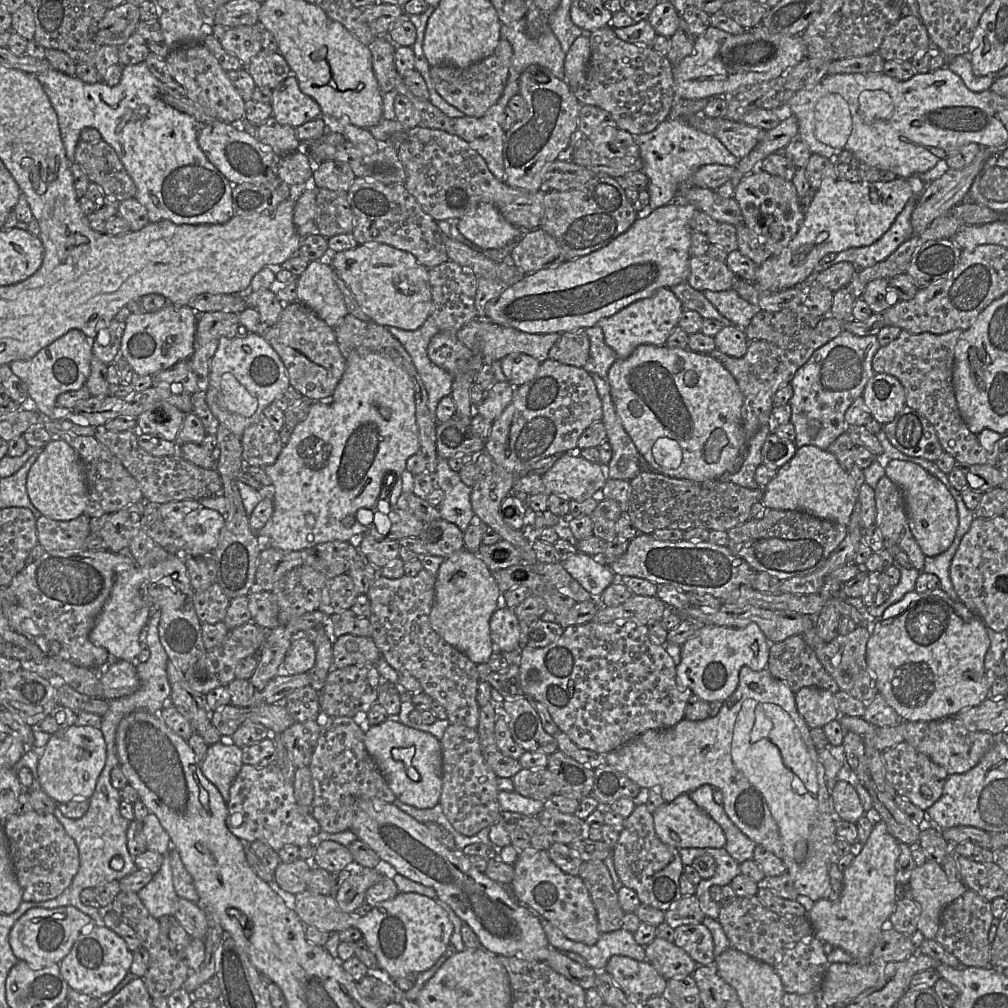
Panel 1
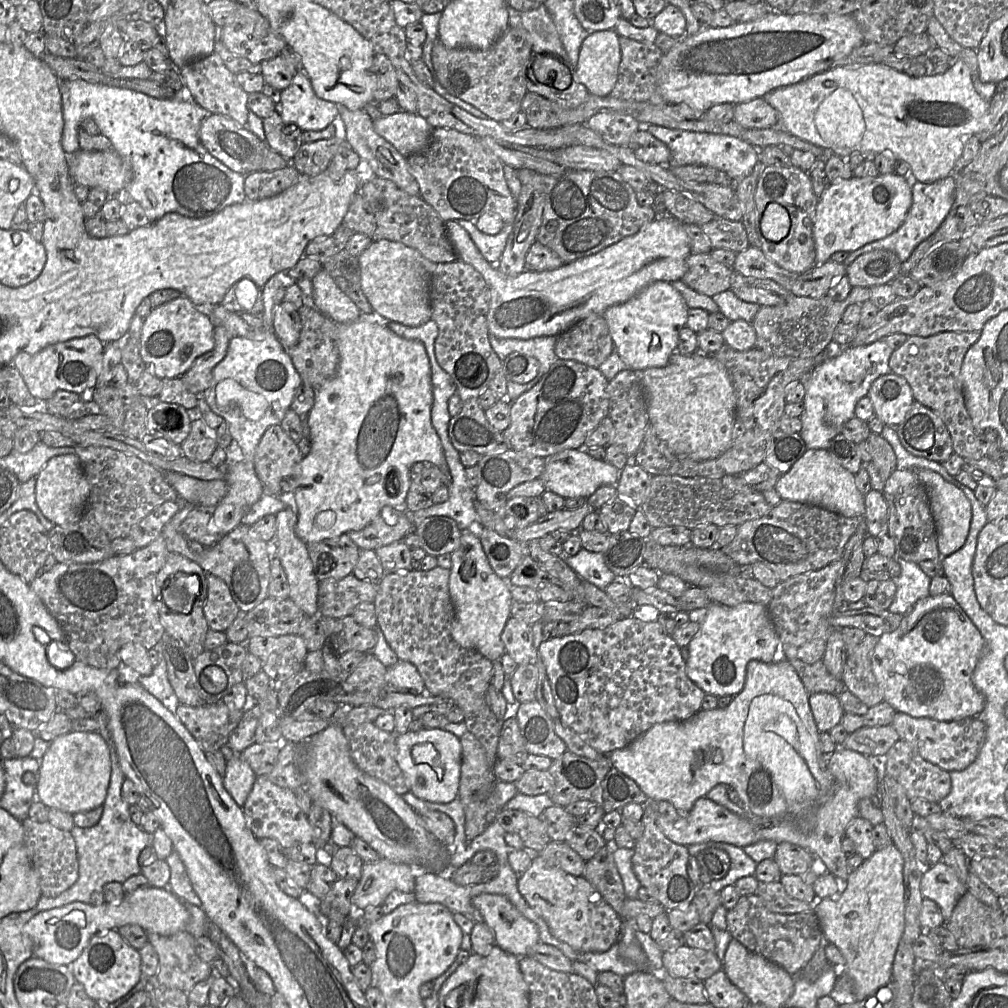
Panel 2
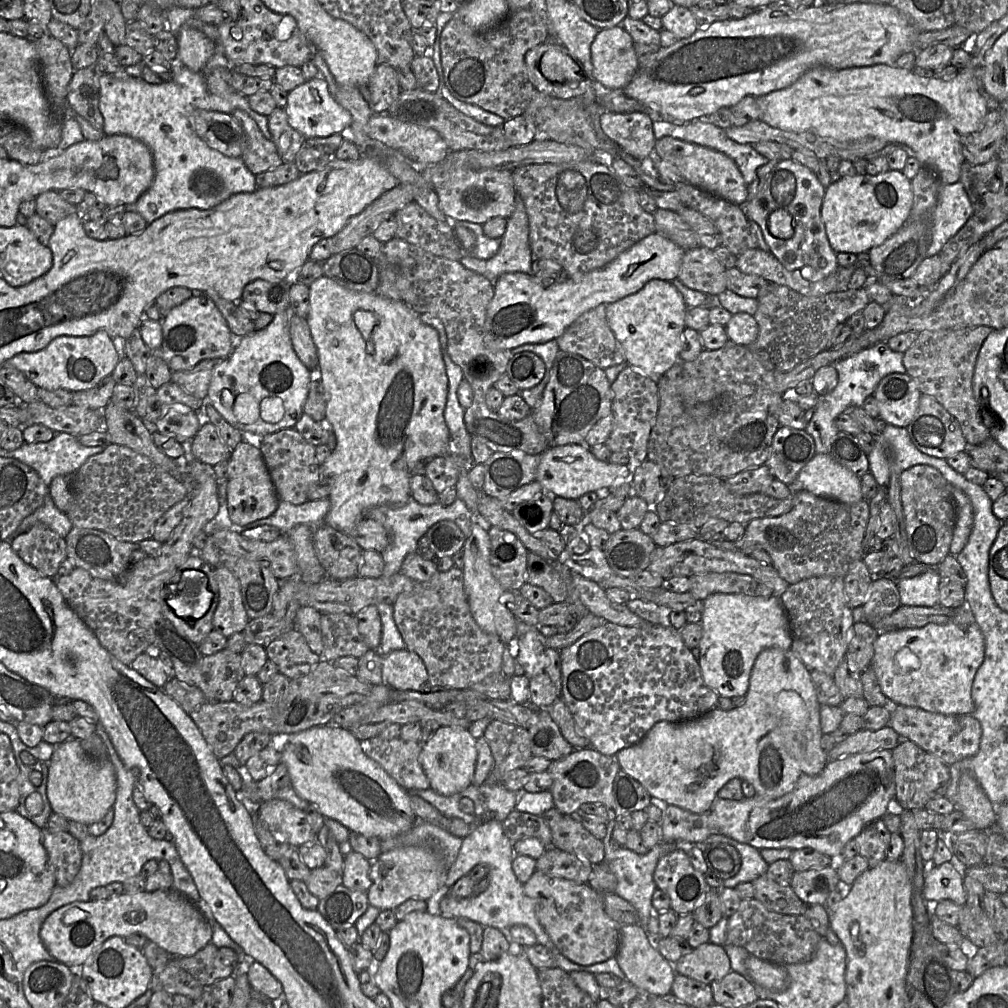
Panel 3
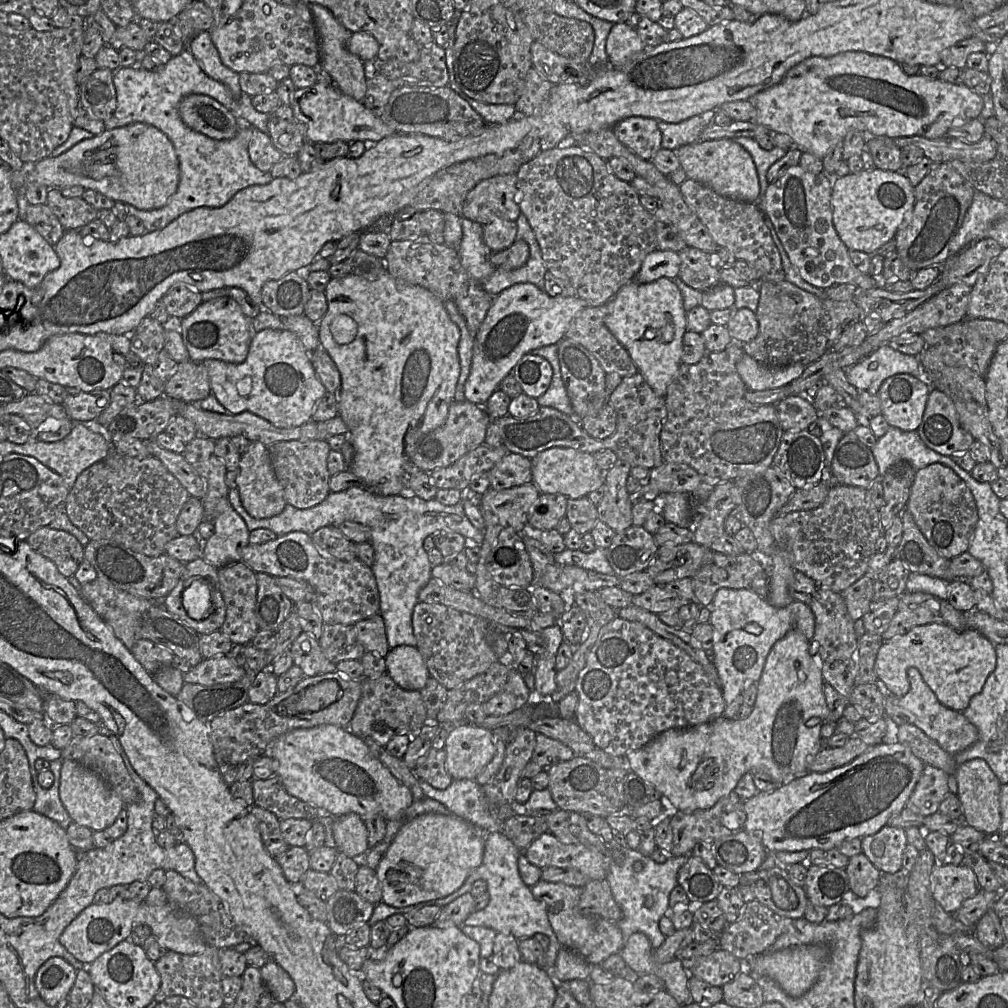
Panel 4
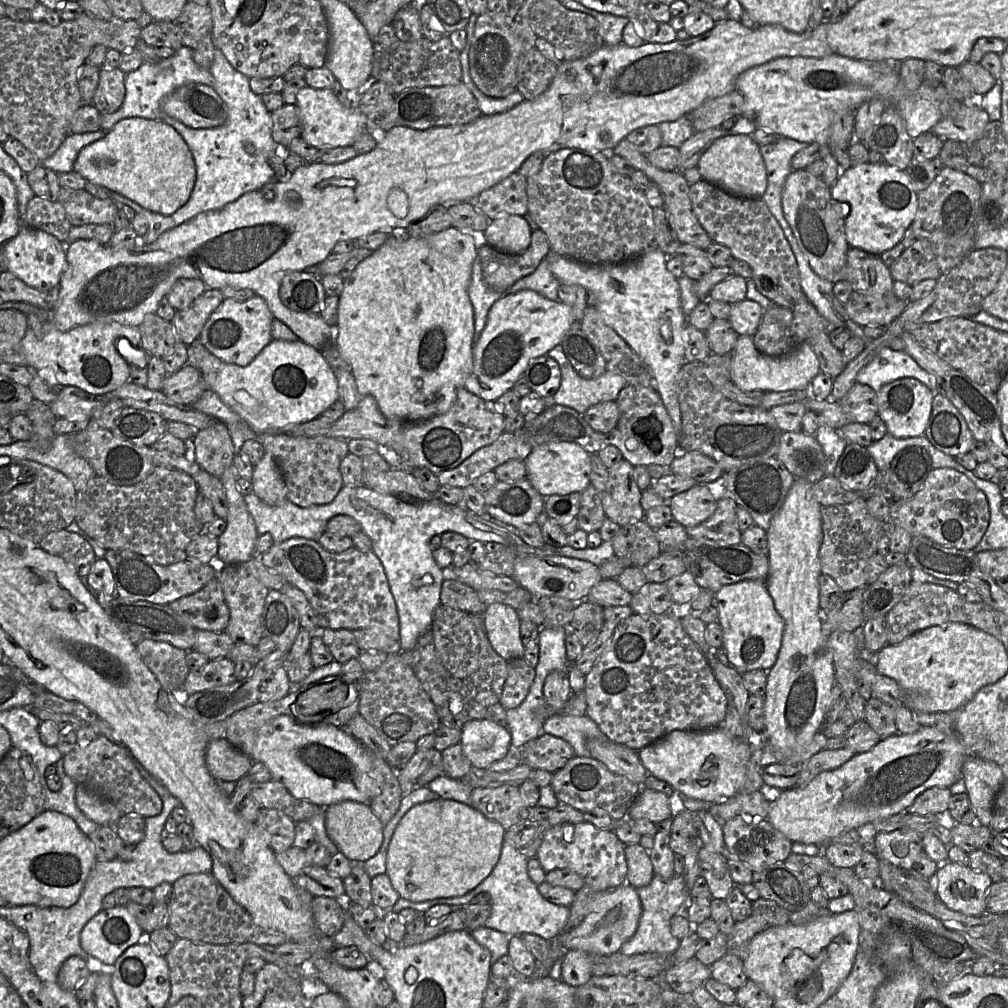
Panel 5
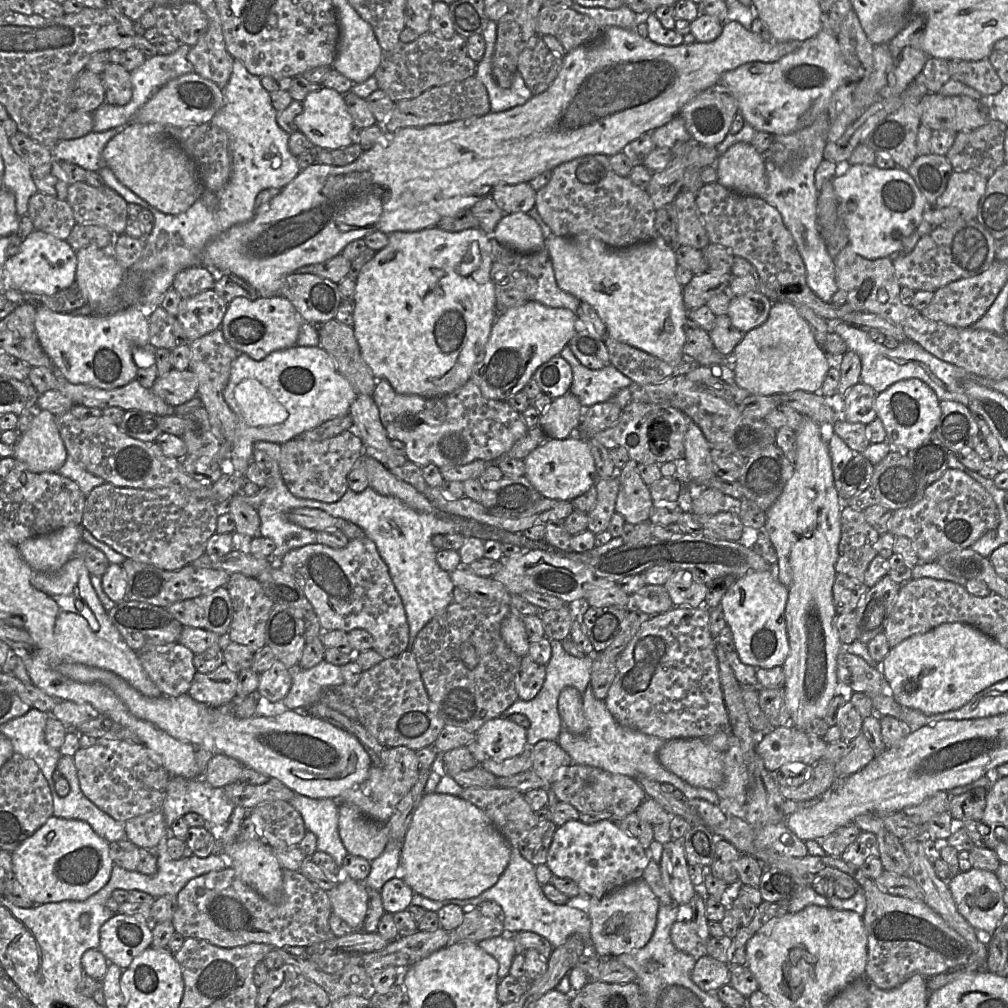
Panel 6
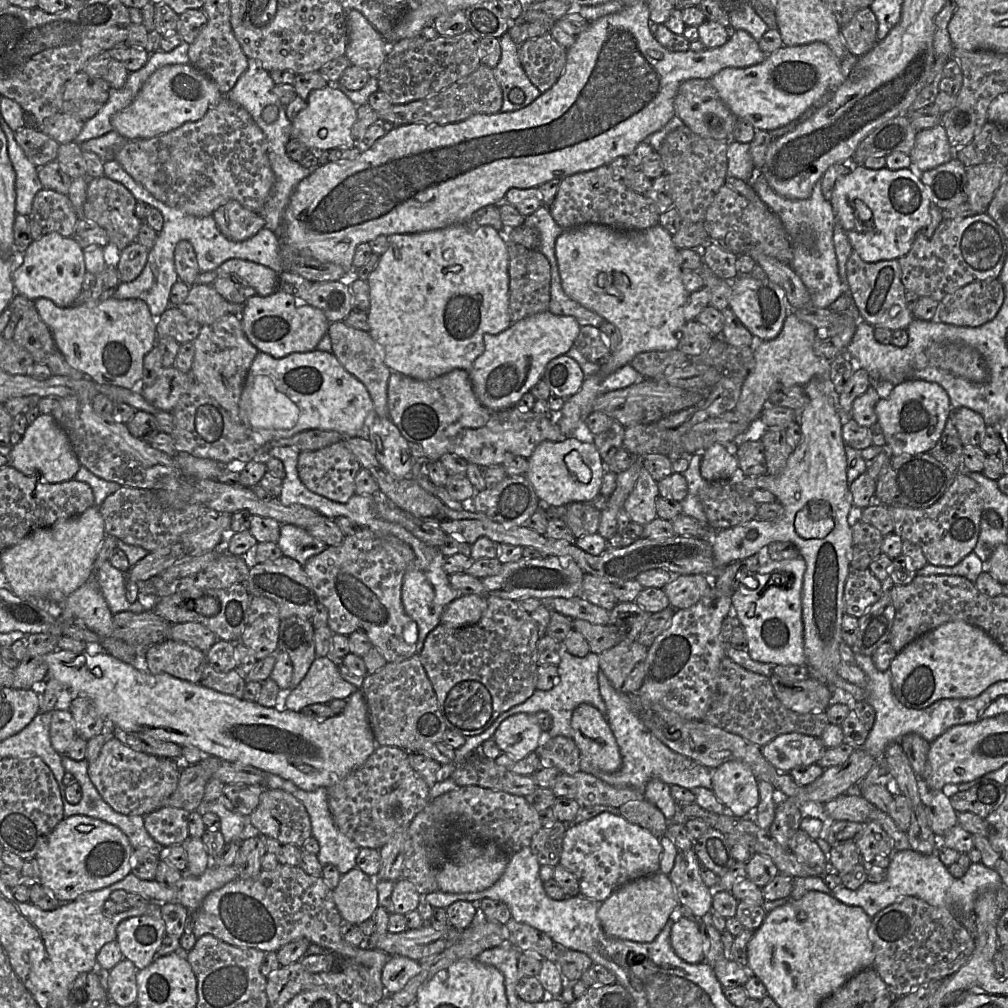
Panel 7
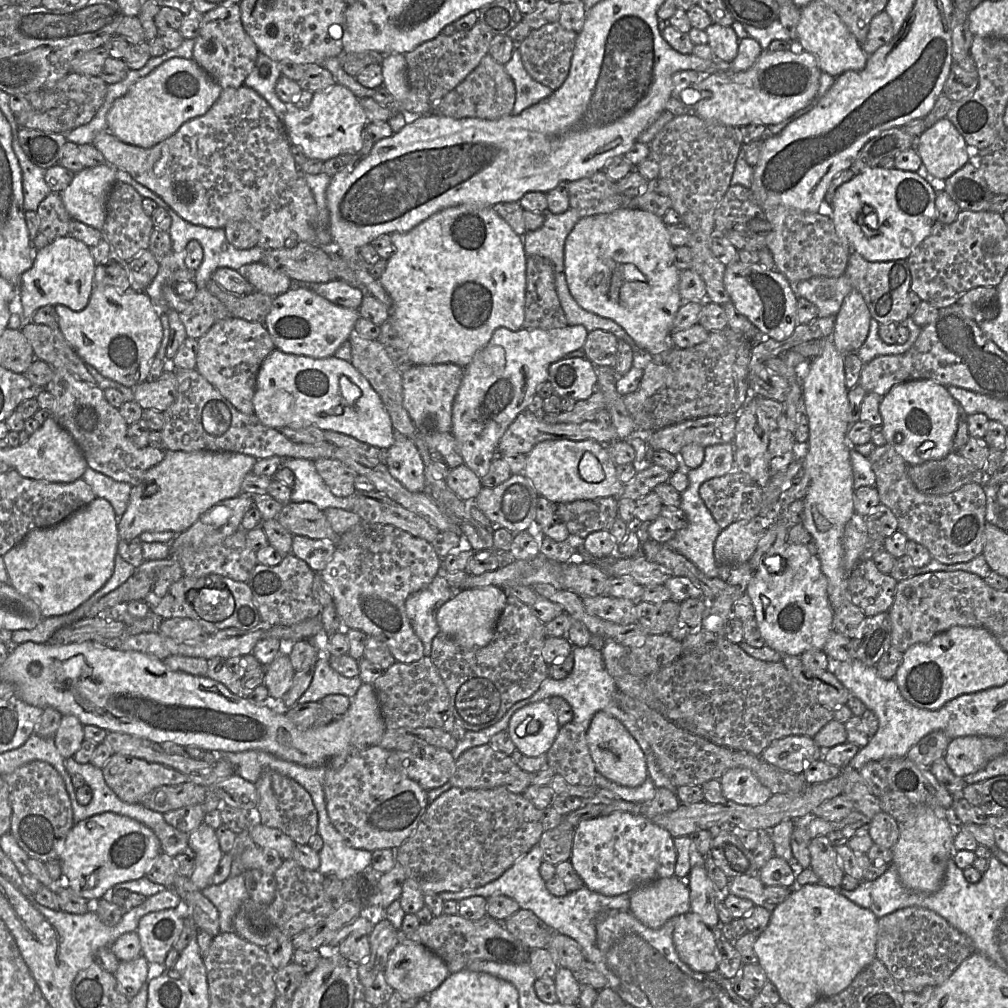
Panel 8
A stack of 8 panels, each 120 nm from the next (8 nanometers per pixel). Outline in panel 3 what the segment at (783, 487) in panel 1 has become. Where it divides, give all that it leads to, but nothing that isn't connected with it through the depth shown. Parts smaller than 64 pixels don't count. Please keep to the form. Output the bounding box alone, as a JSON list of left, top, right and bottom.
[788,453,864,504]

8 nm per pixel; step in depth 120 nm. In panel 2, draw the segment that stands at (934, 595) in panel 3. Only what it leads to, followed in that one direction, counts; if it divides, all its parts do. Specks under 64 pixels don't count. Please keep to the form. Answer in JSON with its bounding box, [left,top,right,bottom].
[888,558,931,614]

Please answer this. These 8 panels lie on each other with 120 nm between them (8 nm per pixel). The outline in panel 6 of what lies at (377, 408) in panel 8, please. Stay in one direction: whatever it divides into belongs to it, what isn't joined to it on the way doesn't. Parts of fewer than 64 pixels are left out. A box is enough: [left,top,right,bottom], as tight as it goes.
[223,345,358,476]

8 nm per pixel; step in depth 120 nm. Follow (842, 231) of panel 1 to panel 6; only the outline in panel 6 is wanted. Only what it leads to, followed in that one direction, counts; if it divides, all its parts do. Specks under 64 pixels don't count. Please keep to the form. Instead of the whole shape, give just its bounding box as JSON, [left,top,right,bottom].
[832,165,929,259]

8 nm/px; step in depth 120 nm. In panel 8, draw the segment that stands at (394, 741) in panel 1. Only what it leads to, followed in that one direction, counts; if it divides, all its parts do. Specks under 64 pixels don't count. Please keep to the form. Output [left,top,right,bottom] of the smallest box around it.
[507,699,560,757]

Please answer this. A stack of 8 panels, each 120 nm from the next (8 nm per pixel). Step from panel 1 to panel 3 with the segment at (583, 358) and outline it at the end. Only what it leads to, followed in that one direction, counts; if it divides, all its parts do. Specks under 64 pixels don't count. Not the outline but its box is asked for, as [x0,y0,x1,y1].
[556,304,625,370]

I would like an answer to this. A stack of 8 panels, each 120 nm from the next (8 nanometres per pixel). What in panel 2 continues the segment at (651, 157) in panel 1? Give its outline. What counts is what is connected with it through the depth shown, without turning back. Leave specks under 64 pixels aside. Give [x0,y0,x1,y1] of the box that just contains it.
[644,124,759,182]

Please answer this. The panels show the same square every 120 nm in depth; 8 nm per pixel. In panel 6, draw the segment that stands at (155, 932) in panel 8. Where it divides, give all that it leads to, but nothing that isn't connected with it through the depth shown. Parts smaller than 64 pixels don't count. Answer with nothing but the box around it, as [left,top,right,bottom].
[98,913,154,970]

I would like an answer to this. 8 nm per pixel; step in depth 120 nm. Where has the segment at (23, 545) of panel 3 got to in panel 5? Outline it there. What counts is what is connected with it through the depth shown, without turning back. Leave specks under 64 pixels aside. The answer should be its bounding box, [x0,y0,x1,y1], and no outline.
[38,529,97,577]

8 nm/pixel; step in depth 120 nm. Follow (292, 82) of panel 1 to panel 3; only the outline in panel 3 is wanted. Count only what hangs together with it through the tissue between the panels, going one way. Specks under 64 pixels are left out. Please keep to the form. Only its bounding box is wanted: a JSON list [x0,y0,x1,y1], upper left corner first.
[284,77,352,138]

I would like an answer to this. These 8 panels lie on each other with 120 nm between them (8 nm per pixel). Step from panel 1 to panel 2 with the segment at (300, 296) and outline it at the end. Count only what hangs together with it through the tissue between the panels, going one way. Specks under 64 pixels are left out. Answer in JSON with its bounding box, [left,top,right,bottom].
[311,268,361,324]

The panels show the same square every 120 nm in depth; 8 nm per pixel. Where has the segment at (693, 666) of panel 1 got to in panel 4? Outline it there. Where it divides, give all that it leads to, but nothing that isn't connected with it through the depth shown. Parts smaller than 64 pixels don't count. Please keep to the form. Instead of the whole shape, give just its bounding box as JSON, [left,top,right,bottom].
[708,588,815,704]

